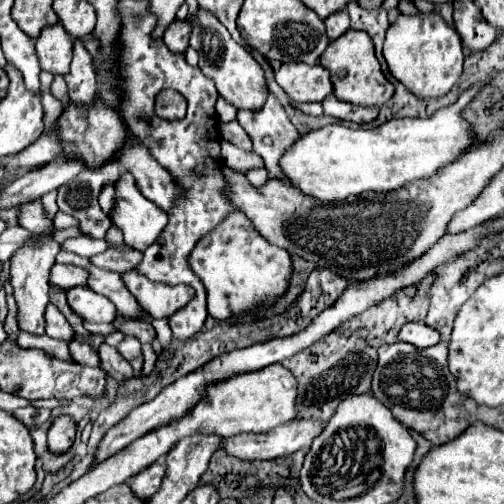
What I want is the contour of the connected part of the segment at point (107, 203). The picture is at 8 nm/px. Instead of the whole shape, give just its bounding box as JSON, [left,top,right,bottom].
[98,186,114,214]

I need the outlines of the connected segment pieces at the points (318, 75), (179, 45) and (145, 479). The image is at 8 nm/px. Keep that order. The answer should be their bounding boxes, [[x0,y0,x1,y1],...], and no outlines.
[[276,64,332,102],[162,20,190,54],[130,462,164,500]]

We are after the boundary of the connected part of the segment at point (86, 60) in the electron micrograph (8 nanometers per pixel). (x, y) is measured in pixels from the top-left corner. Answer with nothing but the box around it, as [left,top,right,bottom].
[64,42,98,104]

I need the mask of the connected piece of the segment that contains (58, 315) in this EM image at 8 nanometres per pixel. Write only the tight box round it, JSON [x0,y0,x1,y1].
[46,304,74,340]

